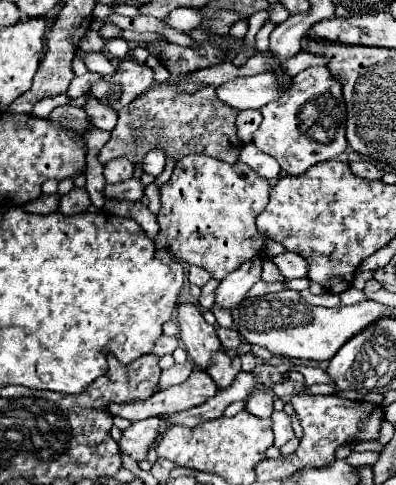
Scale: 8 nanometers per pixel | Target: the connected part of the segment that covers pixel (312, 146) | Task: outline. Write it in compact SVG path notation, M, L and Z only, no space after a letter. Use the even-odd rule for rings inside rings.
M310 67L298 73L292 81L294 83L290 85L290 89L286 89L278 101L260 109L262 123L256 129L252 143L260 151L274 157L288 175L300 175L320 161L338 157L348 147L348 141L344 137L346 105L342 87L330 77L326 67ZM296 81L306 83L304 87L300 87Z

